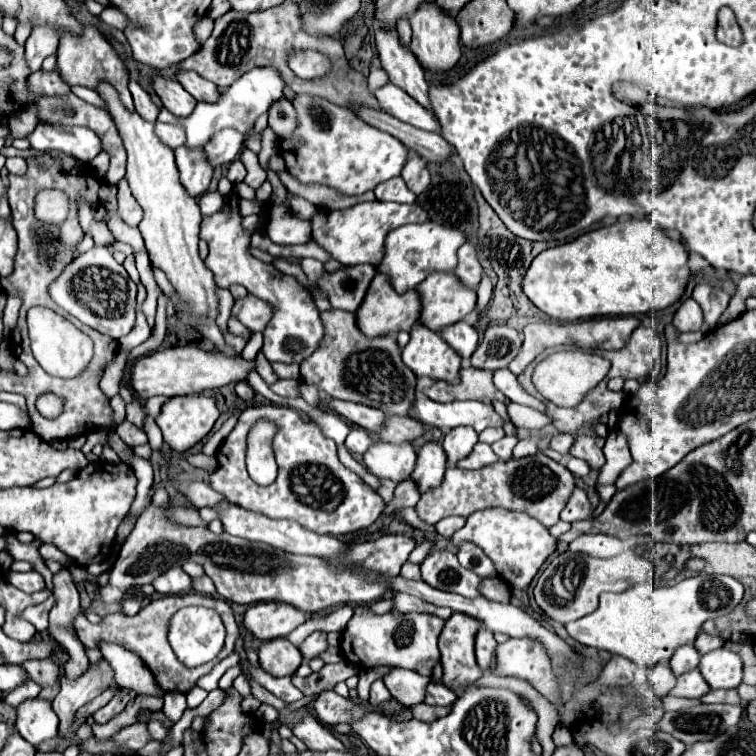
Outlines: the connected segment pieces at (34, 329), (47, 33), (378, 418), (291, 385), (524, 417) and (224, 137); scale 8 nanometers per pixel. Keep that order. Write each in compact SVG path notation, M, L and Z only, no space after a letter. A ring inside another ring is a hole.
M31 308L27 312L27 326L33 356L47 374L60 378L75 378L89 364L93 356L93 340L63 316L55 314L49 308Z
M43 26L39 30L33 30L31 36L27 38L25 44L25 60L27 60L27 68L31 72L41 68L41 62L49 56L55 54L57 50L57 42L59 42L59 34L55 30L51 30L49 26Z
M327 398L327 404L333 412L343 416L347 422L357 424L357 426L365 428L367 432L377 432L385 420L385 414L381 410L375 410L375 408L365 406L365 404L337 400L337 398Z
M277 380L269 386L275 394L285 396L285 398L297 398L299 390L297 390L297 380Z
M510 402L507 413L516 428L538 430L551 424L551 419L533 408Z
M221 130L215 134L215 138L203 148L209 164L213 168L231 164L243 150L243 136L235 134L235 130Z

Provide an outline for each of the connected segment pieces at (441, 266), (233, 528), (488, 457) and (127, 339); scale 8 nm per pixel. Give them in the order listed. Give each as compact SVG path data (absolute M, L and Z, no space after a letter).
M423 222L423 224L411 224L401 226L399 230L393 230L387 236L387 254L383 256L383 262L377 266L379 272L387 272L391 278L391 284L399 294L415 288L421 284L431 272L437 270L453 270L457 262L457 250L465 242L465 234L461 230L455 230L451 226L443 226L437 222Z
M219 502L215 506L211 506L215 512L217 512L217 518L221 520L223 524L223 530L227 534L233 534L233 536L239 536L239 538L245 538L245 540L253 540L253 542L263 542L263 544L269 544L269 546L275 546L277 550L287 550L291 554L311 554L311 556L321 556L321 558L327 558L327 556L335 556L339 550L343 550L343 542L335 536L321 536L317 532L311 532L307 528L303 528L299 522L293 522L293 520L273 520L261 512L253 512L253 510L247 510L239 504L233 504L233 502Z
M479 442L479 444L475 444L473 452L467 458L463 458L463 460L457 462L457 466L459 468L467 468L467 470L477 470L477 468L483 468L483 466L487 466L491 462L497 462L497 460L499 458L493 454L491 446Z
M137 312L137 322L135 322L135 328L123 336L119 340L119 348L125 348L125 350L133 350L135 346L139 346L141 342L145 342L147 338L151 336L151 326L147 324L147 318L143 312Z

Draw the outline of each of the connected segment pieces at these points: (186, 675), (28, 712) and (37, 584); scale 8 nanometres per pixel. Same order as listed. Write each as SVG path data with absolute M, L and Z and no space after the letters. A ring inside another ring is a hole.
M189 592L189 594L181 594L181 596L165 596L161 600L151 600L135 616L125 616L125 614L119 614L119 612L117 614L107 614L107 616L101 618L99 624L91 624L83 614L79 614L79 618L75 618L75 630L77 630L77 636L79 636L79 640L83 642L85 648L97 650L99 642L113 642L117 646L123 646L125 650L131 650L133 654L137 654L143 660L143 664L151 670L155 682L165 692L183 692L183 694L189 692L203 674L209 674L215 664L219 664L223 658L227 658L235 650L235 640L239 638L239 628L237 628L237 622L235 622L231 606L225 600L221 600L221 598L205 596L205 594L197 594L197 592ZM185 606L207 606L207 608L213 608L217 614L221 614L221 620L223 620L223 624L227 628L225 646L219 652L219 656L215 660L211 660L209 664L203 664L199 668L187 668L187 666L183 666L177 660L177 657L173 654L173 650L171 650L171 646L169 646L169 642L167 642L169 616L175 614L175 610L185 608Z
M27 698L17 706L17 732L33 746L57 736L57 714L45 698Z
M7 572L7 580L25 592L39 592L45 588L45 580L39 572Z

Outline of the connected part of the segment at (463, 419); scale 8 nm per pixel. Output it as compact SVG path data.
M417 392L411 416L427 426L441 428L443 432L455 426L473 426L477 432L483 432L485 428L505 426L505 418L497 414L495 408L485 402L465 400L465 402L439 404L429 400L423 392Z

